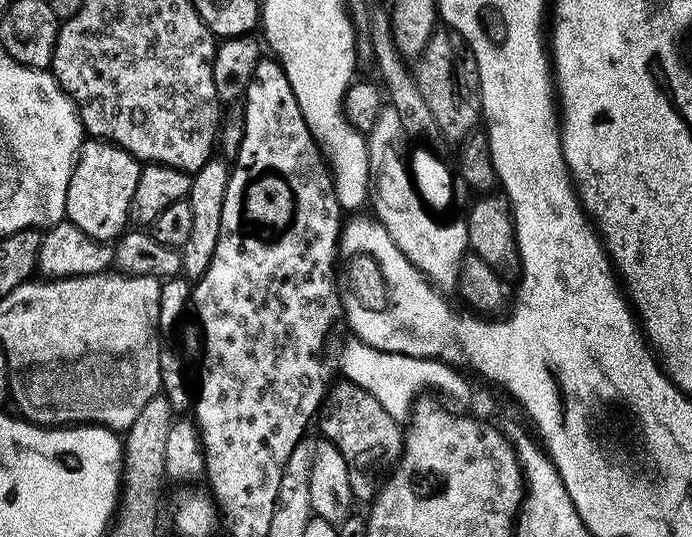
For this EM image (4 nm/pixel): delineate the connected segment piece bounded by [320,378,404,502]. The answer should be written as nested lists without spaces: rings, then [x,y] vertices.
[[[345,378],[337,379],[329,387],[328,394],[324,398],[322,412],[325,416],[324,421],[320,424],[321,430],[324,431],[321,433],[331,440],[338,450],[338,454],[342,456],[342,462],[346,462],[353,497],[357,501],[371,502],[375,500],[376,493],[382,483],[382,477],[395,465],[404,450],[404,433],[401,425],[390,414],[386,414],[386,410],[364,392],[360,386],[352,384]]]

